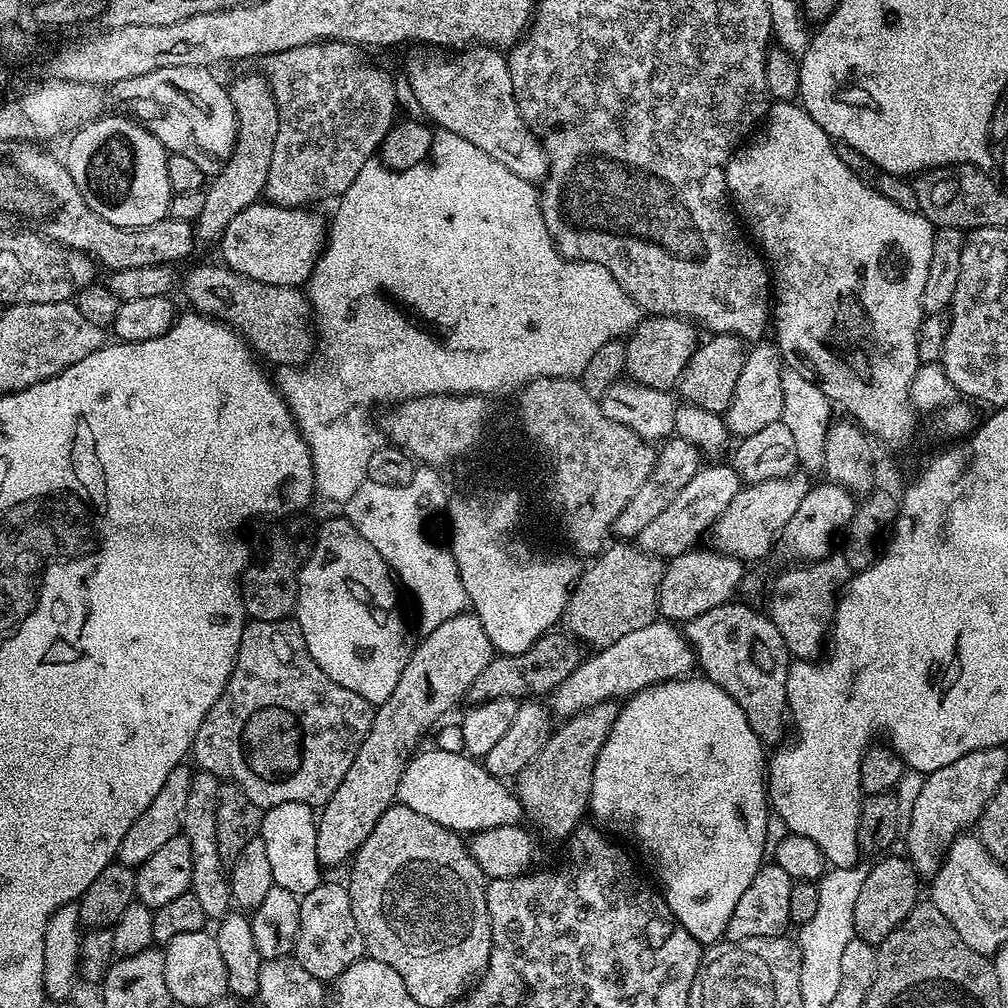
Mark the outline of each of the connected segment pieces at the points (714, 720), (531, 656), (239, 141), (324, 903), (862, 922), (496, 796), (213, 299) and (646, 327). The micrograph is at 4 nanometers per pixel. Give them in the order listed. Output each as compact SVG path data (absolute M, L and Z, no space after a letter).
M677 678L666 680L663 684L652 684L623 701L622 707L617 711L614 726L596 759L590 812L600 820L613 820L616 824L625 824L636 835L641 850L652 855L652 868L660 879L658 888L672 912L672 917L682 926L686 926L686 930L699 944L708 946L724 936L726 926L730 922L730 914L734 914L734 906L738 906L738 898L742 898L746 886L754 882L754 874L758 874L758 870L762 867L762 861L765 859L764 843L768 840L770 796L766 791L766 771L764 772L766 748L759 734L750 726L742 707L738 706L738 702L734 702L734 698L730 698L730 694L726 694L726 690L722 690L722 686L718 686L714 681L707 678L688 679Z
M556 630L544 633L522 654L493 657L469 686L467 701L477 704L502 697L520 700L536 698L538 694L550 694L573 673L583 657L581 645L571 635Z
M263 75L240 76L227 85L228 97L236 111L236 145L219 172L211 177L212 185L204 196L204 209L194 220L197 241L219 241L226 226L244 208L261 199L268 181L270 158L274 158L274 142L278 138L278 106L272 96L272 87Z
M323 882L300 900L300 929L296 935L294 960L314 978L331 982L342 974L355 960L365 955L364 939L354 922L350 894L343 883Z
M884 854L876 861L876 865L871 865L866 874L866 882L862 882L862 890L858 890L858 902L854 902L854 936L857 940L864 940L867 944L879 946L889 934L893 932L899 924L910 914L910 910L918 902L916 896L920 892L918 877L916 871L912 869L912 863L903 855L892 856L893 854Z
M436 748L413 755L399 780L397 803L458 834L473 834L500 825L521 825L526 817L515 793L489 774L481 761L460 752Z
M200 264L185 276L183 273L182 288L184 284L184 296L192 303L189 305L201 316L210 316L240 333L265 361L273 360L276 366L309 363L317 347L318 336L314 331L312 306L307 295L299 287L283 288L258 282L232 268L216 264Z
M652 314L641 319L626 340L624 371L627 379L631 383L663 392L675 389L686 362L690 362L698 347L696 332L697 325L682 316Z

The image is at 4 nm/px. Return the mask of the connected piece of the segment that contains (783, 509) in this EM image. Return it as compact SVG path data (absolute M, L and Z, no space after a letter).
M797 470L791 476L741 487L734 502L726 506L724 513L712 525L711 547L717 552L725 552L728 556L738 558L741 562L762 559L771 548L773 551L786 522L794 518L794 510L798 510L802 498L806 498L810 487L810 480L807 478L809 479L803 471Z

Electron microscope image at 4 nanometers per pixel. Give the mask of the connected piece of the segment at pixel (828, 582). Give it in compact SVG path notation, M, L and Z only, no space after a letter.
M829 554L821 560L788 566L785 572L773 578L766 612L773 629L782 634L793 657L812 660L821 655L830 632L829 625L833 623L836 614L836 601L849 579L846 558L841 554Z

